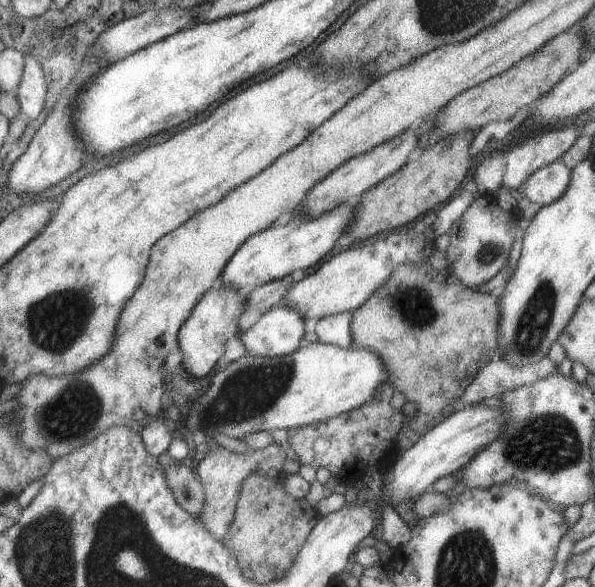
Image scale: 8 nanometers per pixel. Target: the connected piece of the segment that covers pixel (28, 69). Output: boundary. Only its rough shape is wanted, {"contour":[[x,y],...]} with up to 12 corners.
{"contour":[[34,55],[16,95],[22,112],[36,120],[46,108],[48,84]]}

